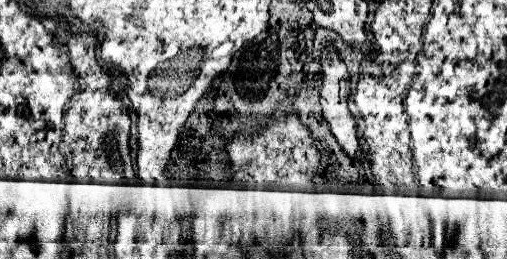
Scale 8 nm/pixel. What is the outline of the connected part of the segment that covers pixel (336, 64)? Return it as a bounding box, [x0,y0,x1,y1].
[322,48,362,158]

